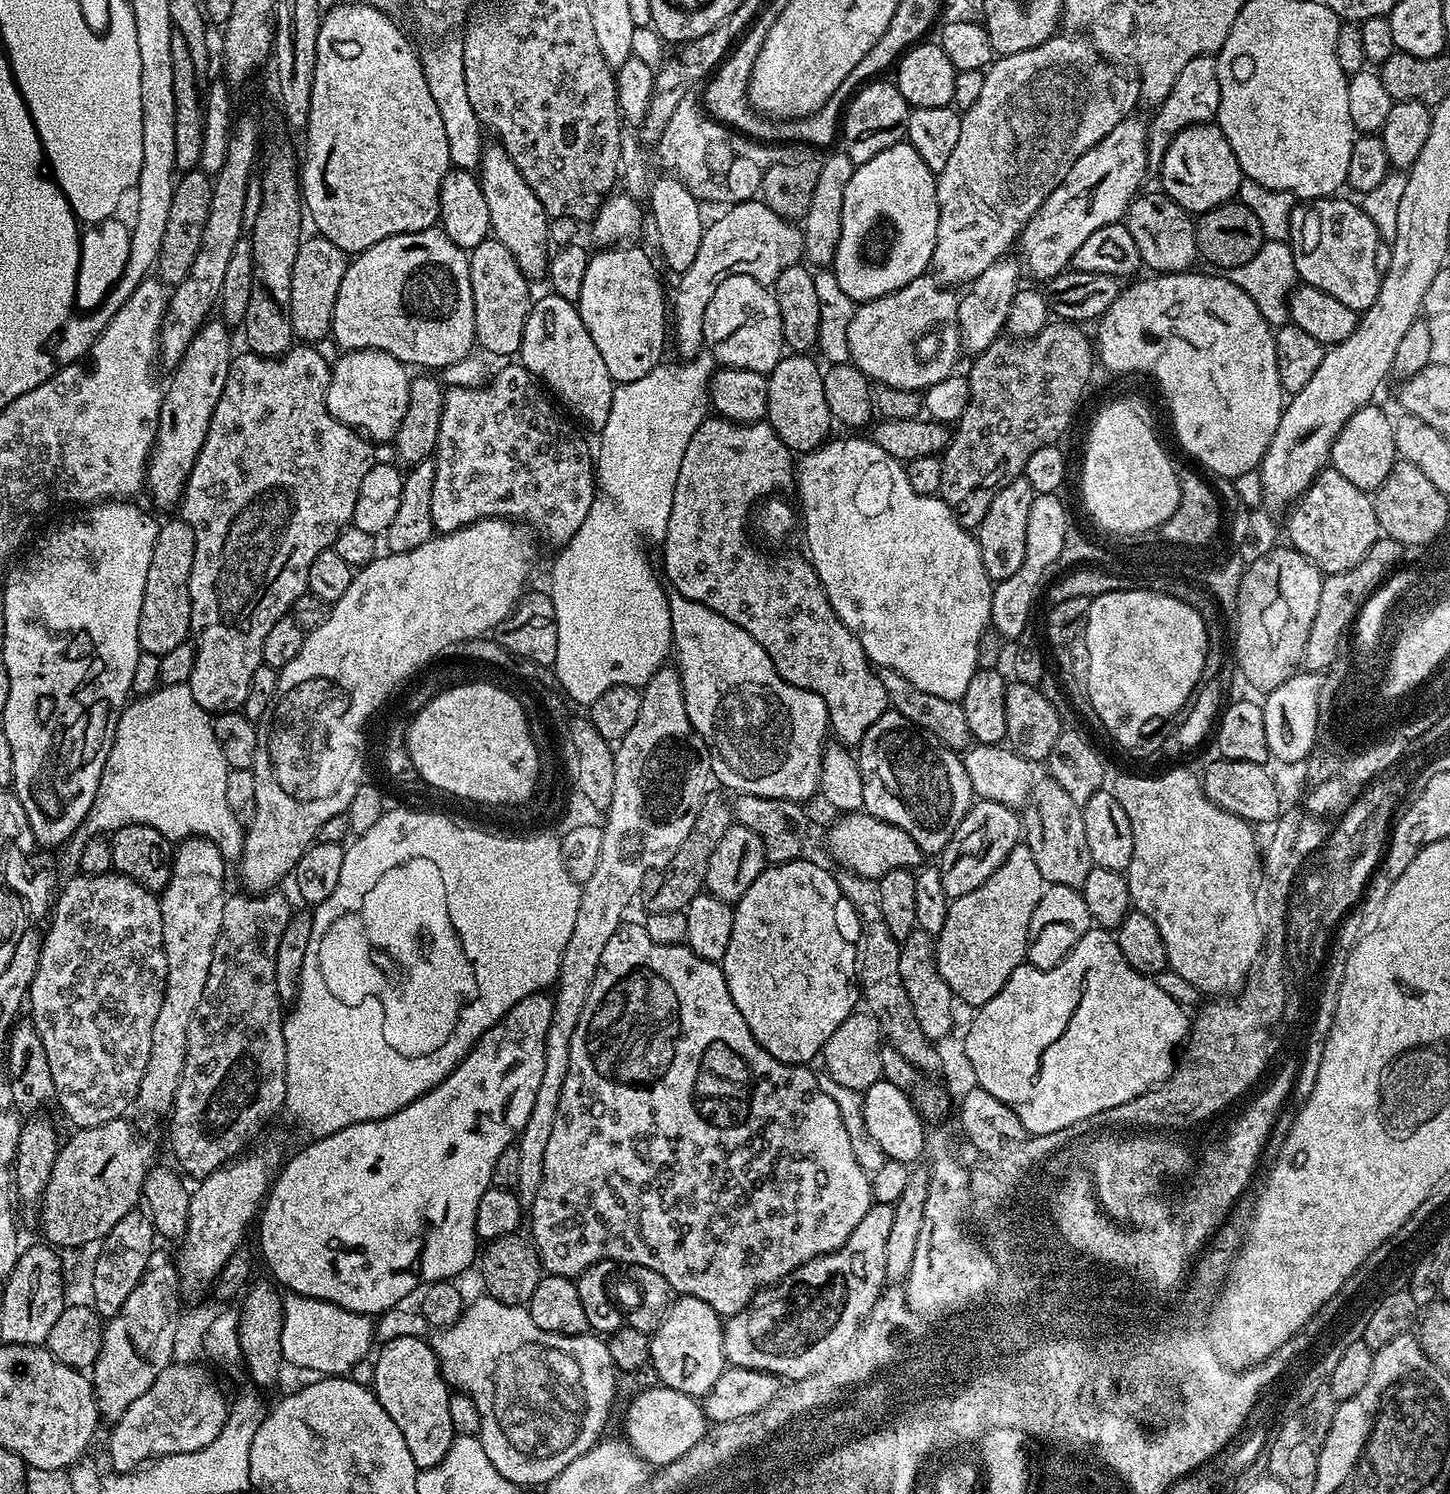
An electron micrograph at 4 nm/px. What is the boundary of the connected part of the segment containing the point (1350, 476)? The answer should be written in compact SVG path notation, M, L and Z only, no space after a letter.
M1373 402L1360 408L1342 426L1338 438L1332 447L1331 468L1351 484L1358 486L1358 490L1369 494L1386 482L1390 470L1398 463L1396 456L1396 432L1392 429L1392 420L1379 408L1379 403Z

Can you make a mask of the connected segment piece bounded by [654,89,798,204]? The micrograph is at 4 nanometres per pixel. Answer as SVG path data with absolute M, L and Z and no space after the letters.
M697 89L688 90L680 99L654 150L666 167L663 169L673 170L696 199L703 201L706 196L714 196L714 204L724 204L726 192L732 194L732 202L753 199L760 191L766 170L774 164L789 163L798 152L795 145L760 143L720 124L704 109Z

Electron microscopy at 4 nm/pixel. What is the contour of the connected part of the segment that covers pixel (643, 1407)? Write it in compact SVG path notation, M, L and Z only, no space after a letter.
M663 1386L640 1390L636 1394L624 1412L623 1435L628 1441L628 1447L645 1465L661 1466L672 1463L709 1435L710 1421L704 1415L701 1401L697 1397Z

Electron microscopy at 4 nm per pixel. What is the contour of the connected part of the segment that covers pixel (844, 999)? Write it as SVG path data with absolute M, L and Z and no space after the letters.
M797 858L788 861L787 864L773 864L765 867L764 873L754 878L754 886L742 894L740 900L735 901L732 913L734 914L734 930L730 930L730 946L726 946L726 954L722 961L726 986L730 990L730 998L734 1006L738 1006L738 1014L746 1018L746 1026L750 1026L750 1034L754 1034L756 1041L764 1047L778 1062L787 1064L811 1065L812 1059L819 1057L826 1046L826 1038L846 1022L846 1018L857 1011L862 1000L862 989L858 983L858 948L851 944L846 937L840 933L840 924L836 921L836 907L842 904L840 887L835 875L827 872L820 864L812 860Z

